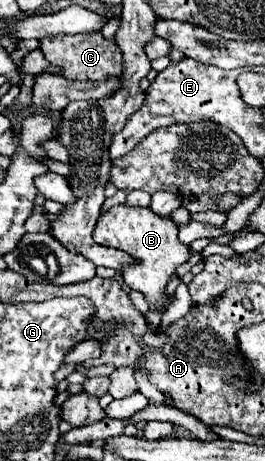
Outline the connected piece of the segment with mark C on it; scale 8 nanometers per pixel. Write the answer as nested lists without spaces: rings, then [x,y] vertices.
[[[100,31],[90,33],[76,33],[76,35],[54,35],[48,39],[40,39],[40,51],[44,57],[56,65],[62,67],[62,77],[68,81],[100,81],[106,79],[106,75],[120,75],[122,65],[122,51],[116,43],[116,39],[106,39]]]

